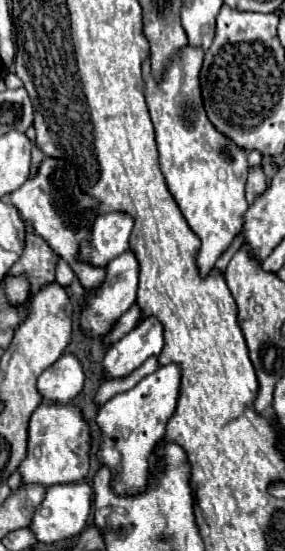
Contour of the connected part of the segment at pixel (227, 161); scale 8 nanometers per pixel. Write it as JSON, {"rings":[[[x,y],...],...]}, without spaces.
{"rings":[[[186,45],[178,55],[174,55],[162,83],[154,81],[148,59],[142,65],[142,75],[146,85],[146,103],[156,129],[160,169],[186,223],[202,243],[196,253],[196,265],[200,275],[206,277],[210,275],[216,259],[228,249],[242,229],[242,217],[248,211],[248,203],[244,199],[248,153],[218,133],[206,119],[198,83],[202,57],[202,49]]]}

